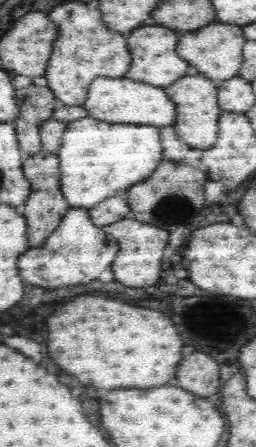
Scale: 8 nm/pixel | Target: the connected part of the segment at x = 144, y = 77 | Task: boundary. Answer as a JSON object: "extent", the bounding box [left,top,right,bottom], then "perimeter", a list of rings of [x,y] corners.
{"extent":[125,23,192,88],"perimeter":[[[147,23],[133,29],[127,34],[126,39],[129,53],[131,53],[131,64],[128,65],[125,76],[134,81],[165,88],[192,71],[189,63],[179,58],[175,51],[179,37],[173,29],[163,25],[151,26]]]}

